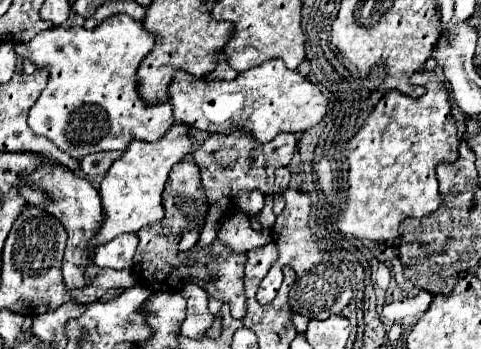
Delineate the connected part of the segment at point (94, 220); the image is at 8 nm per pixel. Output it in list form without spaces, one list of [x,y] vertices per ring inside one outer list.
[[[45,158],[45,168],[39,168],[39,172],[33,172],[33,176],[29,176],[29,184],[21,186],[21,194],[31,206],[43,208],[49,214],[53,214],[65,226],[69,234],[69,244],[67,244],[65,258],[63,258],[65,288],[75,290],[75,288],[87,286],[89,280],[85,276],[85,266],[91,262],[89,244],[103,222],[103,206],[101,206],[99,192],[79,174]]]

